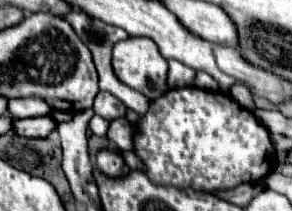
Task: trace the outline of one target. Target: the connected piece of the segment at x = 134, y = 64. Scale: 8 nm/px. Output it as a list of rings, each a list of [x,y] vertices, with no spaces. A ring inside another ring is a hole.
[[[127,37],[119,41],[113,47],[113,69],[125,85],[149,99],[167,91],[167,59],[161,57],[155,41],[149,37]],[[147,81],[153,81],[153,91],[147,89]]]

